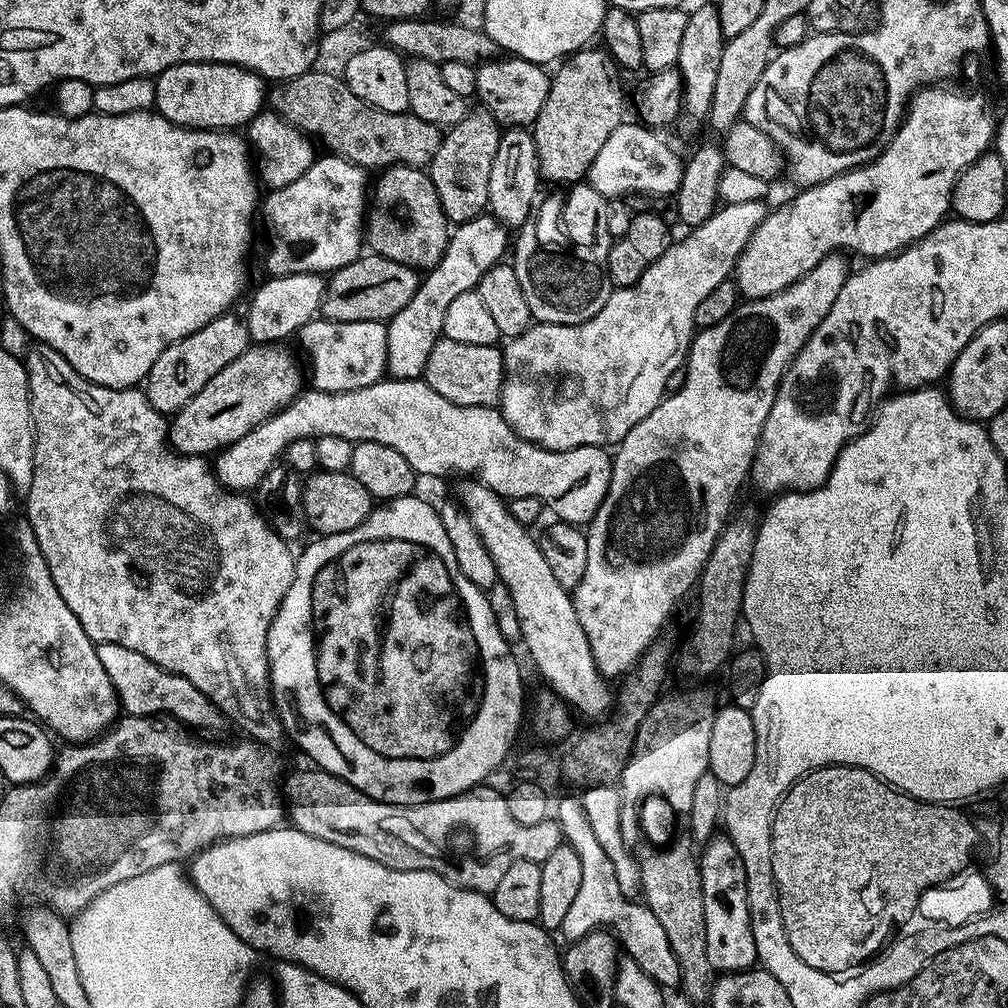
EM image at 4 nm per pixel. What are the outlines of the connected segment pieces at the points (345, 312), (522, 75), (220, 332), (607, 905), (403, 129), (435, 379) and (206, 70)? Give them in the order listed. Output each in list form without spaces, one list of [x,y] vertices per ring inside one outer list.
[[[362,254],[354,262],[337,268],[327,277],[320,294],[319,315],[334,322],[362,322],[363,320],[391,320],[410,298],[414,298],[421,277],[417,269],[394,262],[385,256]]]
[[[508,54],[504,58],[493,58],[476,68],[476,96],[497,124],[508,128],[531,126],[536,123],[552,85],[549,73],[544,73],[541,65],[532,64],[520,56]]]
[[[233,314],[213,317],[206,326],[175,340],[162,350],[146,373],[146,395],[155,412],[173,414],[198,394],[218,370],[225,368],[236,356],[241,356],[250,347],[245,321]]]
[[[566,796],[554,806],[554,818],[558,822],[563,839],[568,843],[581,863],[581,885],[559,926],[559,933],[571,942],[587,936],[591,931],[611,928],[623,951],[638,962],[646,974],[654,978],[666,990],[681,985],[681,970],[677,956],[670,946],[666,930],[662,927],[657,915],[641,901],[622,894],[615,875],[613,863],[601,847],[584,812],[579,797]]]
[[[311,68],[286,83],[277,84],[280,85],[274,89],[271,87],[268,92],[268,104],[273,111],[317,141],[322,140],[331,153],[363,168],[385,168],[394,164],[428,166],[440,145],[442,132],[435,124],[424,122],[409,111],[378,110],[358,98],[341,75]]]
[[[447,338],[436,341],[430,350],[422,377],[442,398],[462,406],[490,408],[499,405],[500,387],[504,382],[504,365],[499,347],[470,346],[466,342],[454,342]]]
[[[195,60],[189,64],[175,64],[155,77],[155,111],[167,118],[171,124],[185,128],[210,128],[213,130],[236,130],[247,126],[262,111],[266,104],[266,80],[258,72],[240,68],[237,64],[219,64]]]

